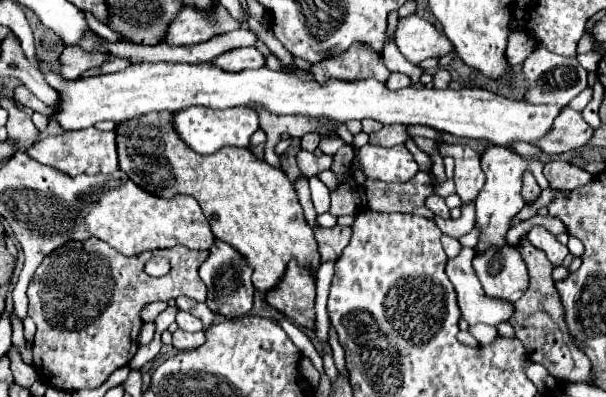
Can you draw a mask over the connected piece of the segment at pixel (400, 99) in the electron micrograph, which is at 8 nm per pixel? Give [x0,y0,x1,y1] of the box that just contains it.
[47,63,561,145]

